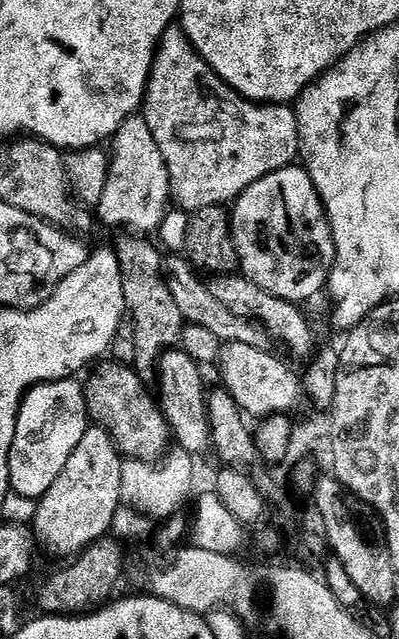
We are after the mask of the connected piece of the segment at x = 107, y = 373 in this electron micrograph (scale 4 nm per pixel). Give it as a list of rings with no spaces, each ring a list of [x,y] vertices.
[[[110,361],[103,363],[108,365],[100,364],[94,370],[96,373],[86,378],[85,392],[90,420],[110,435],[124,458],[158,462],[167,453],[172,440],[162,408],[152,394],[151,397],[147,394],[148,386],[130,364],[118,365]]]

